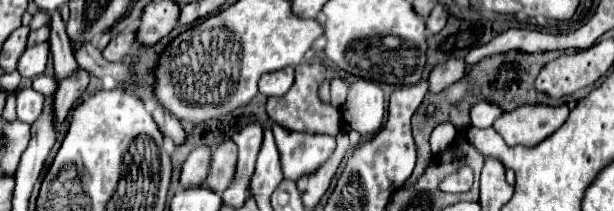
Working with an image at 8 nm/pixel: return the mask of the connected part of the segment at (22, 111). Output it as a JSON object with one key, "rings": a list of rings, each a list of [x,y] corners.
{"rings":[[[23,88],[17,94],[17,118],[23,122],[33,124],[41,112],[43,112],[43,104],[45,104],[45,96],[39,94],[33,88]]]}

